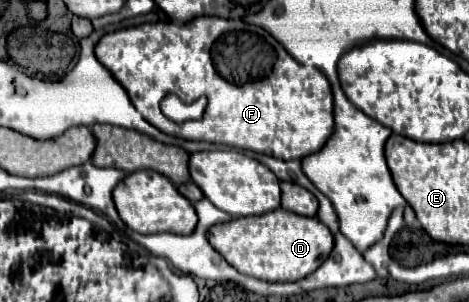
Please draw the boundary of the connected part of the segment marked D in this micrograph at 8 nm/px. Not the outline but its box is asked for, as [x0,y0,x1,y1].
[207,209,333,283]

